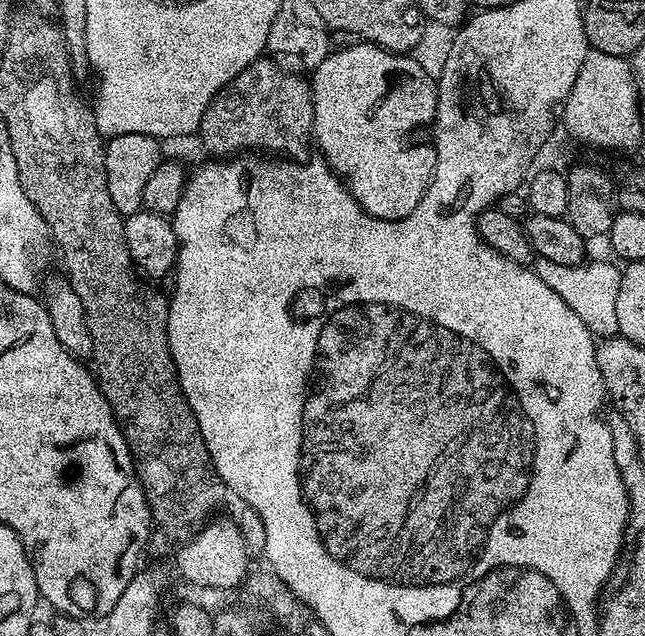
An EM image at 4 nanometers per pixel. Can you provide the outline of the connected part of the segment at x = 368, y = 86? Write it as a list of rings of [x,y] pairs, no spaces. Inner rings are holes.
[[[349,44],[352,44],[349,48],[329,51],[327,58],[311,73],[314,144],[320,147],[329,169],[344,181],[348,193],[368,216],[397,220],[422,202],[422,194],[426,194],[436,169],[435,148],[428,142],[415,144],[412,131],[435,121],[437,81],[422,70],[415,55],[391,52],[377,44]]]

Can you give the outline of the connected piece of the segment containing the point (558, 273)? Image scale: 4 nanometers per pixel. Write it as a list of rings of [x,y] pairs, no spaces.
[[[538,258],[534,270],[546,286],[568,306],[578,318],[585,322],[592,334],[598,338],[610,338],[618,334],[617,296],[621,286],[621,269],[608,262],[585,262],[575,266],[564,266],[552,259]]]

